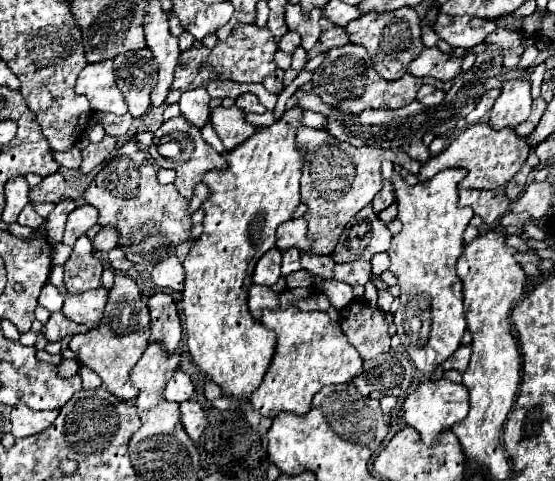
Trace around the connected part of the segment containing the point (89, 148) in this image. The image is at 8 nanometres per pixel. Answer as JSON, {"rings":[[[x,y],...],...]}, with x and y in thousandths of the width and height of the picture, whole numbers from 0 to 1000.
{"rings":[[[187,281],[187,289],[180,297],[155,301],[151,314],[148,314],[148,347],[144,347],[144,356],[159,360],[173,343],[180,343],[184,335],[195,335],[202,326],[209,301],[213,301],[213,289],[202,285],[202,281]]]}

